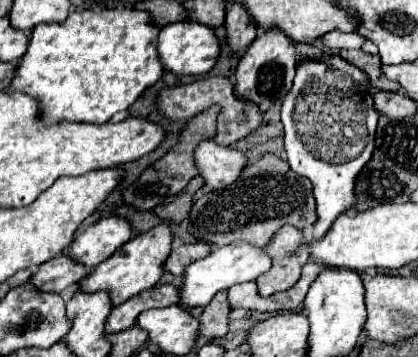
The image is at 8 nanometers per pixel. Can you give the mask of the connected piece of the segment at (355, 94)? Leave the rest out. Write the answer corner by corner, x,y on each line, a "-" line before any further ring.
324,51
322,59
302,59
296,65
296,77
290,87
290,93
284,95
282,103
282,125
284,125
284,149
288,153
290,169
298,175
304,175
314,185
314,197
316,197
316,211
318,221
314,225
314,237
322,239
326,231
332,227
334,219
356,205
356,179
370,161
370,155
374,153
374,135
378,125
378,111
374,107
374,99
370,95
370,79
364,71
360,71
356,65
348,63
336,53

